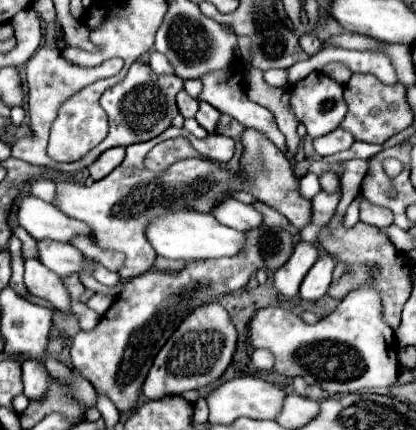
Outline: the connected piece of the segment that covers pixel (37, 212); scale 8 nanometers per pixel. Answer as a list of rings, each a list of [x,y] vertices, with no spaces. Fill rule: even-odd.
[[[22,196],[16,220],[36,240],[48,238],[68,242],[76,234],[90,236],[86,224],[80,224],[78,220],[64,216],[50,202],[44,202],[34,196]]]

